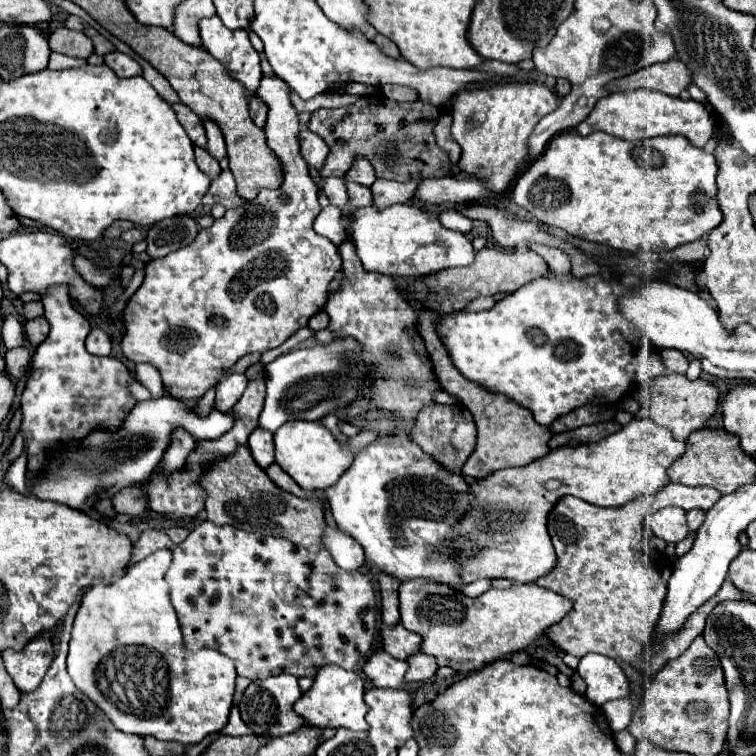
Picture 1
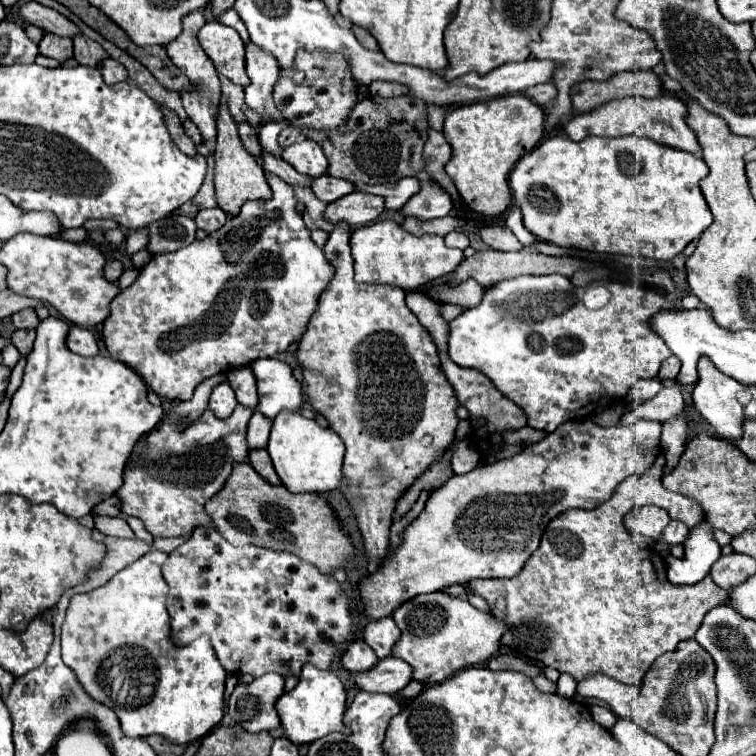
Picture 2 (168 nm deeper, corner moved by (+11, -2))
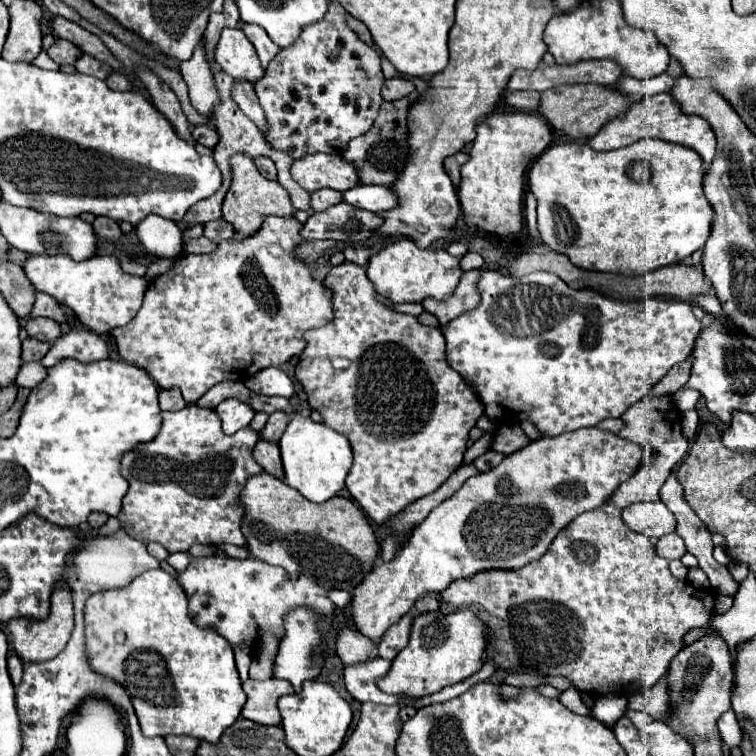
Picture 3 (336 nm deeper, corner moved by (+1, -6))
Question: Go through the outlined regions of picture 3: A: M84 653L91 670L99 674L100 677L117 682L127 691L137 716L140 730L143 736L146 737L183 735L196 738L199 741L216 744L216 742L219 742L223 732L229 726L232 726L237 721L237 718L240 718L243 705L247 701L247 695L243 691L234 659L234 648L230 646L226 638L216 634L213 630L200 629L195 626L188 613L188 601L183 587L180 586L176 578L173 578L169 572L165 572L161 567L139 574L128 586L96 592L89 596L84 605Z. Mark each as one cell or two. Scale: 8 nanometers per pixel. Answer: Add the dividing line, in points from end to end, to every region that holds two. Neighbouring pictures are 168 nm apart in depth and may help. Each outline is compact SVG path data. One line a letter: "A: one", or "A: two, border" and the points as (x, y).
A: one

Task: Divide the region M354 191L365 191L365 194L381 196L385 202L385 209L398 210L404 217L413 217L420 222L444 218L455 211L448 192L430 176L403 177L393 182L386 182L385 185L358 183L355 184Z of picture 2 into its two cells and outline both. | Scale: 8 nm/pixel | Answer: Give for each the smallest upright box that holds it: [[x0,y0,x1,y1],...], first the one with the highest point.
[[398,176,455,222],[354,177,420,210]]

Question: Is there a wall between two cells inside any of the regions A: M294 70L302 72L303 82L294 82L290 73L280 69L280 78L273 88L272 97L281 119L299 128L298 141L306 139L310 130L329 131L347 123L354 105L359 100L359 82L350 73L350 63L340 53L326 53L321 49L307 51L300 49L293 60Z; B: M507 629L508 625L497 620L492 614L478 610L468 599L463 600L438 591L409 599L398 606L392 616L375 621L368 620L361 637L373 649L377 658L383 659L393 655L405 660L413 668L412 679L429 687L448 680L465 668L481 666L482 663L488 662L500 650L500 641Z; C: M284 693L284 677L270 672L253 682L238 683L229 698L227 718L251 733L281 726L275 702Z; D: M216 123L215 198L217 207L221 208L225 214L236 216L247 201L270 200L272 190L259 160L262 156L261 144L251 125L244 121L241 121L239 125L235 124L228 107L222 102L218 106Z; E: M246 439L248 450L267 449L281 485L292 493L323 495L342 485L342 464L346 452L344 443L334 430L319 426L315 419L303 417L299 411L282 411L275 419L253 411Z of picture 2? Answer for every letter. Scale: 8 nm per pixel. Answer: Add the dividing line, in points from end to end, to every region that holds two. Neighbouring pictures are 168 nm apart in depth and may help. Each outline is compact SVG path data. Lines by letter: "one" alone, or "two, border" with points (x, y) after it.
A: one
B: two, border (392, 616), (392, 620), (399, 630), (399, 637), (391, 649), (392, 654)
C: one
D: two, border (238, 125), (237, 133), (240, 142), (258, 159)
E: two, border (272, 419), (271, 431), (266, 447)

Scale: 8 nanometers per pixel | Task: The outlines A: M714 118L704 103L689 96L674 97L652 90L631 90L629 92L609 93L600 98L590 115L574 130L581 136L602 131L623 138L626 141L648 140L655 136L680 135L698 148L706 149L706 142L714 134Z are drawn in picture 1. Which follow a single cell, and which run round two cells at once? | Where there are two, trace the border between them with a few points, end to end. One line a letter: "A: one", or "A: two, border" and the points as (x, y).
A: one

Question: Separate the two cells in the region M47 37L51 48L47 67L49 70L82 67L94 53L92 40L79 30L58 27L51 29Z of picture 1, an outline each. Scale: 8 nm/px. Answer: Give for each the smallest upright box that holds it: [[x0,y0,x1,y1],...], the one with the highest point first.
[[47,27,94,59],[47,52,86,71]]

